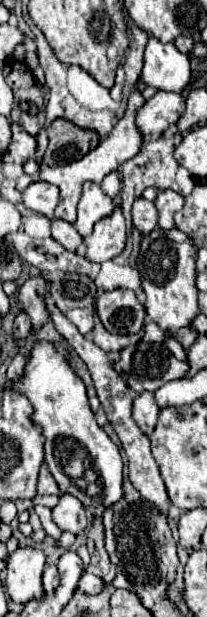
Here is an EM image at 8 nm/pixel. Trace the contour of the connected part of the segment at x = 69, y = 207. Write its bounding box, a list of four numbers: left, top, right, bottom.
[23,79,145,223]

